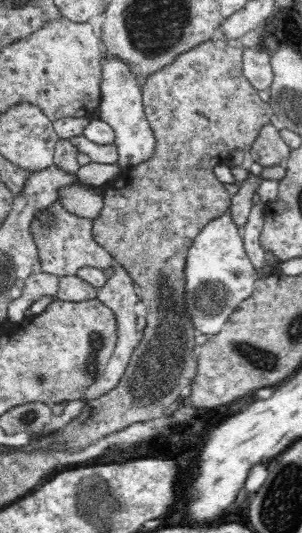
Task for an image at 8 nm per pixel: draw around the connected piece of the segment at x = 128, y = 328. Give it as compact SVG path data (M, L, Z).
M115 264L116 269L115 276L111 276L107 279L107 282L98 289L98 300L102 301L102 304L107 305L113 310L117 321L117 344L115 345L112 357L106 366L106 371L94 382L89 385L85 391L85 401L93 398L99 398L102 394L108 393L111 389L114 389L118 385L118 382L122 379L123 373L126 371L127 362L130 361L133 351L137 348L141 337L138 336L136 330L136 311L134 306L141 301L140 297L134 292L134 283L131 279L131 275L125 270L124 267Z

